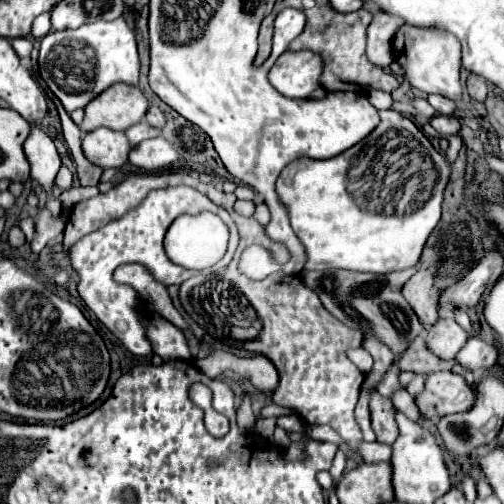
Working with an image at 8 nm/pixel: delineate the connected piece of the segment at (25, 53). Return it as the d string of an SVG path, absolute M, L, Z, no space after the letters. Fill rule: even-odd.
M26 37L15 38L11 41L11 44L21 59L29 57L29 53L31 53L31 49L33 49L33 43L31 43L31 40Z

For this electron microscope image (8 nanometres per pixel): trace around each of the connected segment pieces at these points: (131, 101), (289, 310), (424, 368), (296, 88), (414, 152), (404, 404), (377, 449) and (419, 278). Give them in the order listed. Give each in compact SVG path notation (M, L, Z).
M117 83L115 87L111 87L111 91L103 91L99 99L93 99L85 107L81 131L89 133L99 127L125 131L131 125L139 123L145 117L147 109L149 103L139 87L127 87L125 83Z
M237 253L235 259L215 275L197 275L181 283L179 301L187 315L203 327L211 337L223 341L229 347L245 349L251 353L265 355L279 371L279 387L273 391L273 403L279 407L287 407L301 415L301 419L309 425L331 425L345 441L359 443L361 431L355 423L353 409L359 399L361 383L365 375L347 359L347 349L359 347L363 341L363 333L359 329L343 325L335 319L319 301L317 293L311 291L299 277L291 275L269 275L263 281L251 281L237 269Z
M415 337L407 345L403 355L399 355L399 359L395 359L395 363L399 365L399 369L421 371L423 375L427 375L431 371L451 371L451 367L457 365L455 361L439 361L439 359L435 359L435 355L431 355L431 351L427 351L427 347L423 343L423 337Z
M285 51L277 63L271 67L269 71L269 81L271 85L285 97L293 97L293 99L307 99L311 97L311 93L315 89L321 87L319 83L319 75L323 71L323 61L319 55L315 55L313 51Z
M391 109L379 113L381 123L367 139L353 145L345 153L325 161L301 157L283 169L275 183L279 201L287 209L291 229L305 247L307 263L303 271L349 269L385 275L391 271L413 267L421 257L429 233L437 227L441 219L443 191L451 173L447 159L441 157L441 153L413 123L407 125L409 121L403 119L401 113Z
M399 389L397 395L391 397L391 401L393 401L393 405L395 405L399 411L403 411L411 421L419 421L419 413L417 413L417 409L415 409L415 405L413 405L413 399L411 399L411 395L407 393L407 389Z
M363 441L357 449L359 449L359 455L363 457L365 463L389 461L389 457L391 457L391 447L381 445L381 443L367 443L367 441Z
M417 271L405 285L403 285L403 297L417 313L419 321L429 327L439 319L437 313L437 301L431 295L435 277L429 271Z

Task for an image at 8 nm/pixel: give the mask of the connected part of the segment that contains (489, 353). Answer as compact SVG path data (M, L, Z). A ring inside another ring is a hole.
M469 337L469 341L465 343L465 347L459 351L459 355L455 357L455 361L467 369L467 371L477 371L477 369L489 369L495 365L497 361L497 347L489 345L485 341L481 341L479 337Z

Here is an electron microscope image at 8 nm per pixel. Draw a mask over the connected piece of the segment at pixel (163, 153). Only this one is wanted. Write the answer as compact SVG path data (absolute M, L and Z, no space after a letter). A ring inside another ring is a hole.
M155 137L155 139L147 139L141 145L133 147L129 153L129 163L145 171L157 171L177 161L177 157L179 157L177 151L167 139Z

